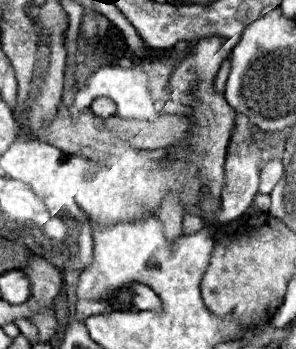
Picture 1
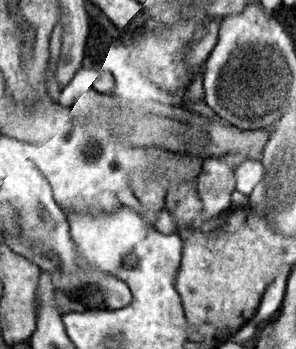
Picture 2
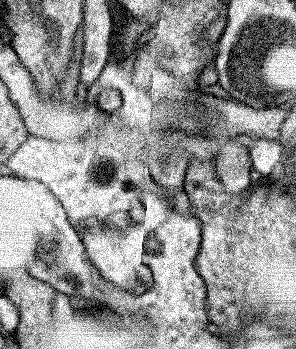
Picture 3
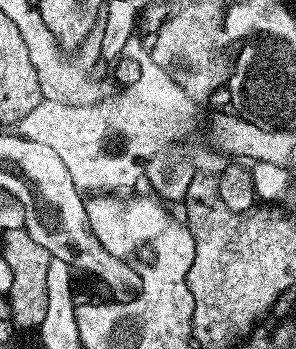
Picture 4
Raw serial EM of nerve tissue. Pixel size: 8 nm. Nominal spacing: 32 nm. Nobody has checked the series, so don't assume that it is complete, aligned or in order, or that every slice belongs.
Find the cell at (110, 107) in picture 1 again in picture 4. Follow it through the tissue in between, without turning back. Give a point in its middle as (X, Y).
(128, 70)

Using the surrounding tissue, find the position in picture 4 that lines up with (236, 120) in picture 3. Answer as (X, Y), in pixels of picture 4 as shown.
(244, 141)

